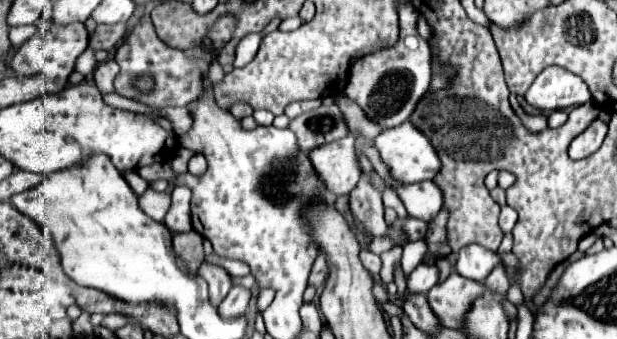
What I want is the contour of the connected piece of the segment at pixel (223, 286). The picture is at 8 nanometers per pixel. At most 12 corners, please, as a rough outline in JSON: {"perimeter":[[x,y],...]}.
{"perimeter":[[203,263],[199,275],[209,283],[209,301],[219,307],[231,289],[223,267]]}

